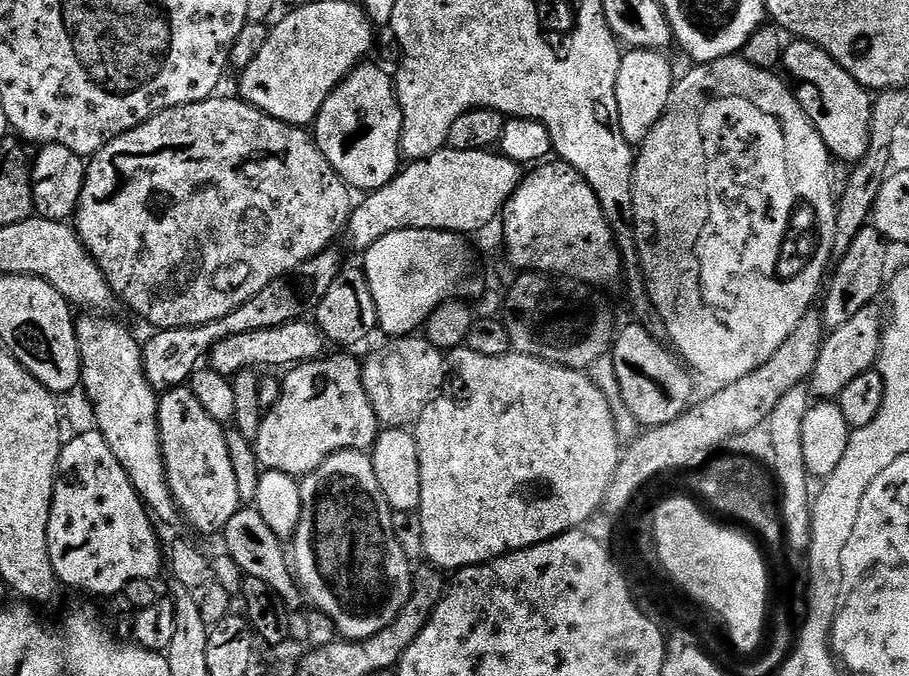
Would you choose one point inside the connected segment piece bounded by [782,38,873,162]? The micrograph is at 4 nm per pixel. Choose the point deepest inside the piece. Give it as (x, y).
(838, 106)

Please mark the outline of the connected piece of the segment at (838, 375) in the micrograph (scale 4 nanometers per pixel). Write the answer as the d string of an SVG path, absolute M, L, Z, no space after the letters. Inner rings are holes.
M876 306L858 310L850 322L831 329L825 335L821 353L818 354L817 365L810 377L810 392L816 398L838 398L854 378L863 372L873 371L874 365L880 359L880 340L884 337L886 320Z

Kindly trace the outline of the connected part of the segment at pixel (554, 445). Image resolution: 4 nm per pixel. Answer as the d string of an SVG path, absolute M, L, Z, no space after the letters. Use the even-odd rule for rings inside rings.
M467 346L451 349L450 360L456 363L456 372L464 383L464 392L468 397L464 401L451 400L443 394L426 406L425 412L414 425L414 435L418 446L418 466L422 466L422 502L418 509L420 516L420 540L424 543L424 552L428 555L427 563L437 569L452 568L459 570L470 568L474 564L486 564L497 560L507 552L517 552L523 548L533 548L536 544L560 536L564 532L580 530L584 523L595 514L608 499L608 487L622 453L622 439L616 433L615 418L612 416L610 402L591 377L574 368L564 368L552 364L549 360L540 360L536 356L487 356L470 350Z

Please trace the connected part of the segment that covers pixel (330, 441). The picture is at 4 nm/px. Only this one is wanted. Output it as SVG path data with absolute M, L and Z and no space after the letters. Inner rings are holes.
M325 355L319 360L310 360L306 364L289 367L283 373L280 385L281 394L275 408L263 413L260 429L254 445L257 462L261 469L270 472L285 472L297 478L303 478L315 470L327 456L335 452L368 452L376 443L382 431L374 406L363 388L361 361L352 356Z

